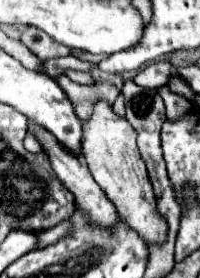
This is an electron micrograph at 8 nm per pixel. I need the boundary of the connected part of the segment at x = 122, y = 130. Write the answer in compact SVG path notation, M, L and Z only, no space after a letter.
M98 102L94 114L88 122L84 122L84 138L82 138L82 154L86 164L98 182L98 186L106 192L106 196L114 202L120 220L128 224L146 244L164 244L166 240L166 220L156 208L154 190L136 148L136 132L126 118L114 114L114 110L106 102Z

